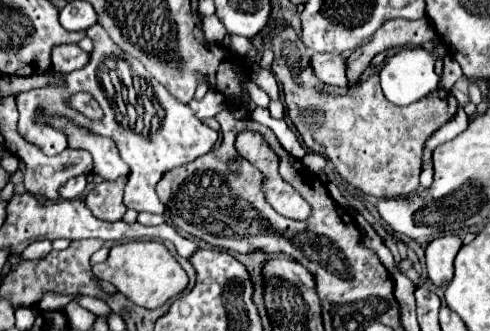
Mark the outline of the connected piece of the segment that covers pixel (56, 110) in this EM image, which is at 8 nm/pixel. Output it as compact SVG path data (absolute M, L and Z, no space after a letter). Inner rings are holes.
M96 24L88 32L88 38L94 42L94 50L90 52L90 60L84 68L76 72L62 74L62 82L48 84L44 88L34 88L24 94L16 94L18 110L20 110L20 122L18 130L20 136L26 138L26 142L36 144L47 156L60 154L67 148L67 137L58 128L48 124L36 122L38 108L44 110L48 116L64 116L76 126L82 126L90 130L96 136L104 136L114 140L120 158L130 166L128 174L128 186L124 204L126 208L132 208L136 212L152 212L152 214L164 214L164 204L156 196L156 184L162 178L162 174L170 168L188 164L212 150L212 146L218 140L218 132L200 122L188 104L176 100L156 78L144 70L142 62L136 58L128 58L120 46L112 42L108 32ZM76 92L88 92L92 94L98 104L104 110L104 118L98 122L86 120L68 106L62 104L62 98L72 96Z

